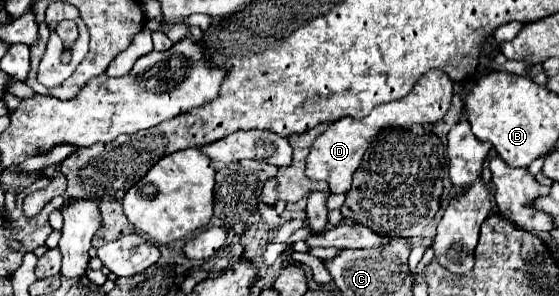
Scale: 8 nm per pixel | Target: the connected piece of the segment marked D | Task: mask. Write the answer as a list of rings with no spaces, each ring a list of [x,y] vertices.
[[[441,69],[427,71],[415,89],[395,103],[385,103],[375,107],[367,117],[353,119],[345,117],[335,121],[323,135],[319,135],[311,147],[311,153],[307,157],[307,177],[311,179],[323,179],[329,183],[331,193],[347,193],[351,189],[351,177],[355,169],[361,163],[361,157],[369,149],[369,145],[375,141],[381,129],[385,127],[403,127],[413,123],[437,123],[447,115],[447,109],[451,105],[453,97],[453,81],[447,79],[447,73]]]

